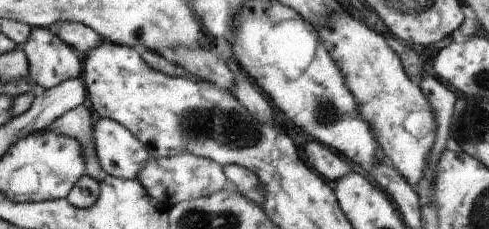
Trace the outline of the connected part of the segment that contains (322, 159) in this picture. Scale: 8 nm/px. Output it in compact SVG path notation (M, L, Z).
M316 141L306 144L305 150L310 164L321 176L325 176L332 182L336 182L352 172L350 164L342 160L340 156L330 147Z

